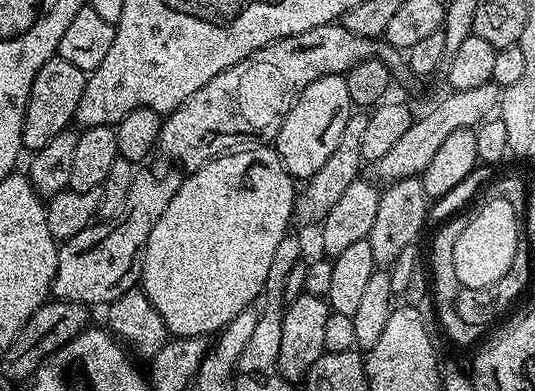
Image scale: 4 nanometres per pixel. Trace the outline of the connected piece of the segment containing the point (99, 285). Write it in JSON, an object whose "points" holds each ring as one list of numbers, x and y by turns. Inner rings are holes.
{"points":[[168,168,161,174,155,174,152,170,141,169,134,176,130,184,130,192,126,192,126,200,120,206,120,211,112,218,103,219,99,224,93,224,78,232,78,236,70,236,70,240,59,243,56,255,58,256,58,268,52,281,51,297,61,302,82,302,89,308,103,307,109,302,118,300,122,292,137,289,140,280,140,269,144,263,141,257,144,246,148,242,150,232,154,224,158,224,158,216,166,212,166,204,174,200,174,192,178,192,182,181,179,169]]}

